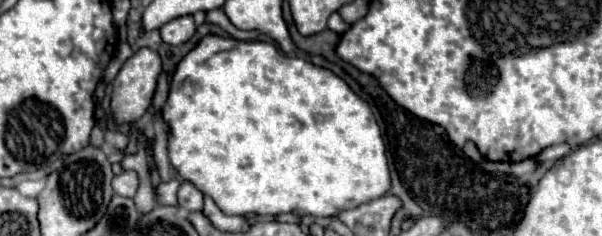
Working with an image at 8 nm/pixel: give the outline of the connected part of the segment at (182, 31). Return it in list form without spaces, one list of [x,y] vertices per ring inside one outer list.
[[[180,16],[180,18],[174,18],[172,22],[164,24],[160,28],[160,34],[162,34],[162,40],[166,44],[184,44],[192,38],[192,34],[196,32],[196,26],[194,26],[194,18],[192,16]]]

